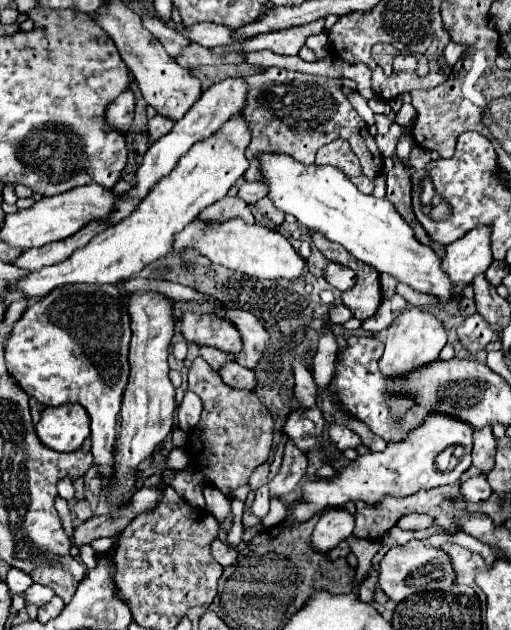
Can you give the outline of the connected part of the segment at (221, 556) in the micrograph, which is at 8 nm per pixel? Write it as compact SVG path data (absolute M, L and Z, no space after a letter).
M219 538L213 540L213 548L211 548L211 552L213 552L213 558L215 558L221 566L229 566L229 564L233 564L233 562L237 560L237 556L239 556L239 550L237 550L237 548L231 548L231 546L223 544Z

